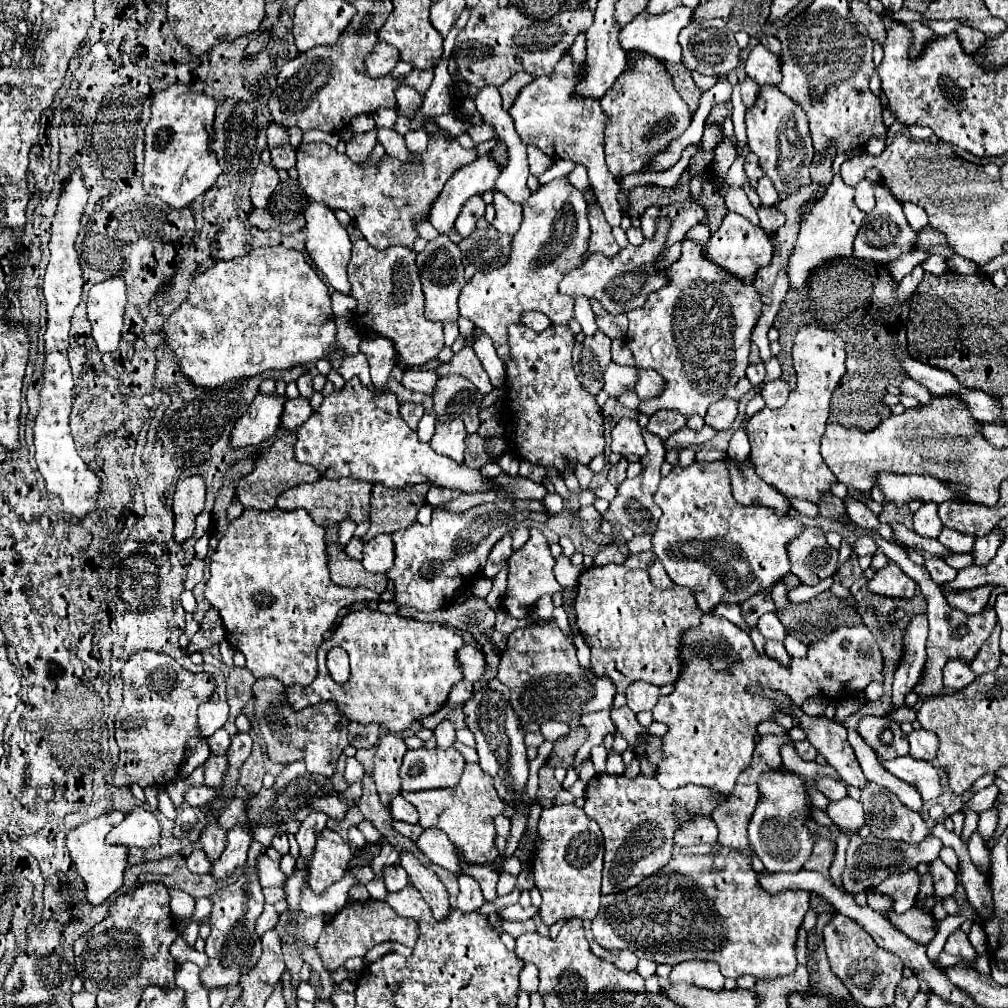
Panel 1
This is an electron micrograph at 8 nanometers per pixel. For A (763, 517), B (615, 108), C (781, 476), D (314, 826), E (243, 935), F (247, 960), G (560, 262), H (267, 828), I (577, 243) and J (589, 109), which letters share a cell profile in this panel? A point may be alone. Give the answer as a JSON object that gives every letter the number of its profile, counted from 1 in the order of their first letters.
{"A":1,"B":2,"C":3,"D":4,"E":5,"F":5,"G":6,"H":7,"I":6,"J":8}

